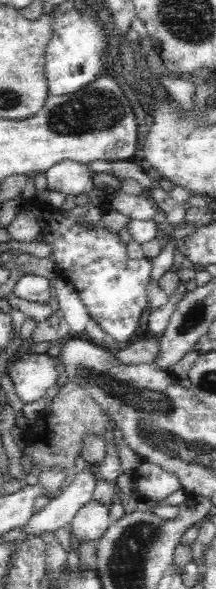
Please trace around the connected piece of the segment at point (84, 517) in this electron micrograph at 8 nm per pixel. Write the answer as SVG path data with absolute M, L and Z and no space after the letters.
M90 500L70 522L76 539L96 543L111 526L110 510L98 500Z

